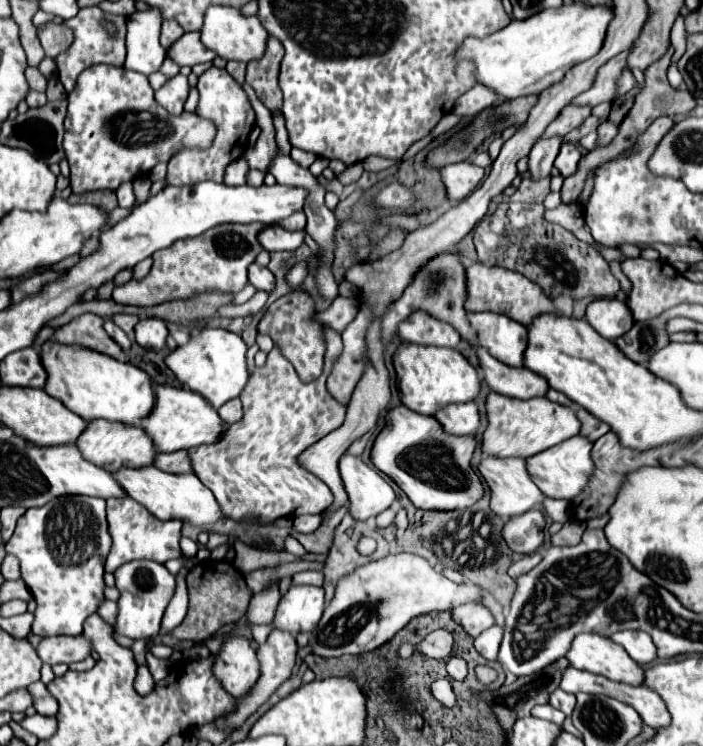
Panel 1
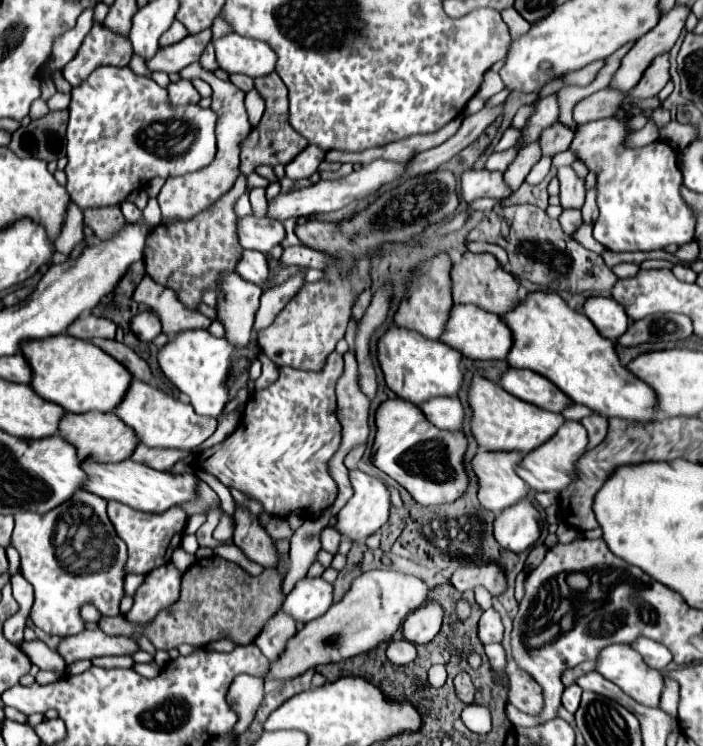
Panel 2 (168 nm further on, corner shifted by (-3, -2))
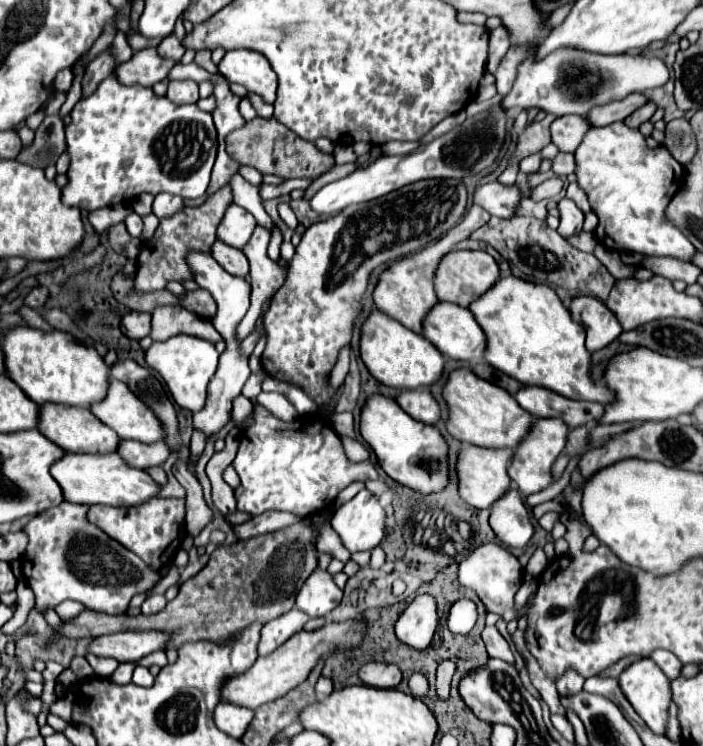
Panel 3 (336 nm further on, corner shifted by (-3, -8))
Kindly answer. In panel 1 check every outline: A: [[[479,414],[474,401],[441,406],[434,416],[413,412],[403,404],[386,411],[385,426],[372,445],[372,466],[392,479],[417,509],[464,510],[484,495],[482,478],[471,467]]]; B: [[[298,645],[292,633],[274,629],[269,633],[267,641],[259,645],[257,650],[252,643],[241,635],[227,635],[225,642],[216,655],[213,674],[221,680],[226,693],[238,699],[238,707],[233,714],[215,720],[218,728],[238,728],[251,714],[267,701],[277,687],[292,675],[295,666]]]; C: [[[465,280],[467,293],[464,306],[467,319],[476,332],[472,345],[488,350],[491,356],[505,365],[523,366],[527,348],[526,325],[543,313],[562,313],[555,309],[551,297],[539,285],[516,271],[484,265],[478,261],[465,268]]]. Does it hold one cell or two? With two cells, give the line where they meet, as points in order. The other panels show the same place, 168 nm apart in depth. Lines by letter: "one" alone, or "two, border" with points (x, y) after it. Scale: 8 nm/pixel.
A: two, border (434, 416), (446, 432), (458, 435), (472, 434), (474, 436)
B: two, border (256, 650), (259, 676), (249, 692), (238, 699)
C: two, border (467, 312), (499, 312), (525, 326)

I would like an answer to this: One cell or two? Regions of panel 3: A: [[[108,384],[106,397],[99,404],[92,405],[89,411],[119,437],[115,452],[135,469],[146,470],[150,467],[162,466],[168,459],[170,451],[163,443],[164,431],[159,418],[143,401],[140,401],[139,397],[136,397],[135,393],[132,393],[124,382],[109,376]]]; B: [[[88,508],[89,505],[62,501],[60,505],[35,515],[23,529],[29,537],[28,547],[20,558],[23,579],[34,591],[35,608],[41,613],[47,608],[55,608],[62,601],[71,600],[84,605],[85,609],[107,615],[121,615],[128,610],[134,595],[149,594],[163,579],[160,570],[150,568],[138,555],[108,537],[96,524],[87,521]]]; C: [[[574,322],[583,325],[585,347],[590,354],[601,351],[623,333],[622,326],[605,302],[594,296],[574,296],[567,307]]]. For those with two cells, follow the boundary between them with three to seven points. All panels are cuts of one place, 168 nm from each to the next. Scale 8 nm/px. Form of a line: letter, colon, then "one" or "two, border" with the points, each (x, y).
A: two, border (119, 440), (134, 439), (145, 443), (156, 440), (162, 441)
B: one
C: one

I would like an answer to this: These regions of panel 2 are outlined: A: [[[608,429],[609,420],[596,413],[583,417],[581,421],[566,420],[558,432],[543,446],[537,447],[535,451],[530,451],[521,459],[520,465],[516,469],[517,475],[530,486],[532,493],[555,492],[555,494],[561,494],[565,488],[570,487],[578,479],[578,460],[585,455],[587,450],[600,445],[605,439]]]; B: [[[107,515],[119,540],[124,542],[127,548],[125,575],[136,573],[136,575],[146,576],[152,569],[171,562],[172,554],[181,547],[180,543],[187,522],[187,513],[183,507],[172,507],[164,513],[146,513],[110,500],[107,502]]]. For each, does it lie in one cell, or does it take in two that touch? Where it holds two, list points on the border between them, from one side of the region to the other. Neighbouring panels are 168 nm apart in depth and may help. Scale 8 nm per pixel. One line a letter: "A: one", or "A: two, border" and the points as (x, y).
A: two, border (579, 421), (587, 434), (587, 449)
B: one

